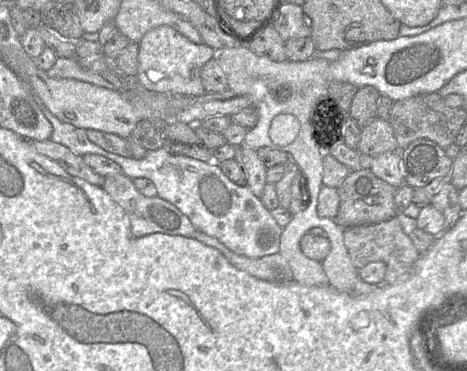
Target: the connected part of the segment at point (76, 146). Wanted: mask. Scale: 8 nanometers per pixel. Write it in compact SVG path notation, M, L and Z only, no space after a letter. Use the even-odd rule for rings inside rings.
M42 104L40 107L53 127L49 140L66 146L79 156L86 154L104 156L119 164L123 174L132 180L149 179L156 186L159 198L175 205L190 219L197 230L218 239L236 254L260 258L279 253L283 228L277 224L271 211L265 208L261 199L256 197L247 185L238 186L231 181L218 163L206 163L187 156L174 155L165 147L147 151L143 159L110 153L91 142L87 137L87 130L61 121Z

